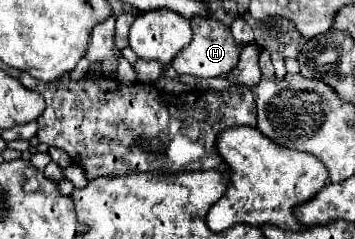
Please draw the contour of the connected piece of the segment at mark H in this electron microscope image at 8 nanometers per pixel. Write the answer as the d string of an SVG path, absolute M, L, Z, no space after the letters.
M194 16L190 22L192 22L194 38L182 52L176 54L176 58L172 60L172 68L178 74L188 74L188 76L198 76L198 78L214 78L214 76L228 74L238 64L238 56L244 44L236 44L230 28L226 28L216 18Z

